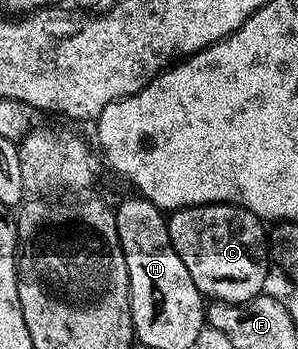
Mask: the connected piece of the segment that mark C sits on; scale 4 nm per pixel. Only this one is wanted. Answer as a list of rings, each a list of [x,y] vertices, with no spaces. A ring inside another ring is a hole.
[[[200,204],[196,208],[179,208],[167,217],[167,222],[170,242],[186,270],[190,270],[190,278],[194,278],[201,296],[222,304],[241,304],[265,291],[270,252],[266,247],[266,228],[259,216],[236,204]]]

